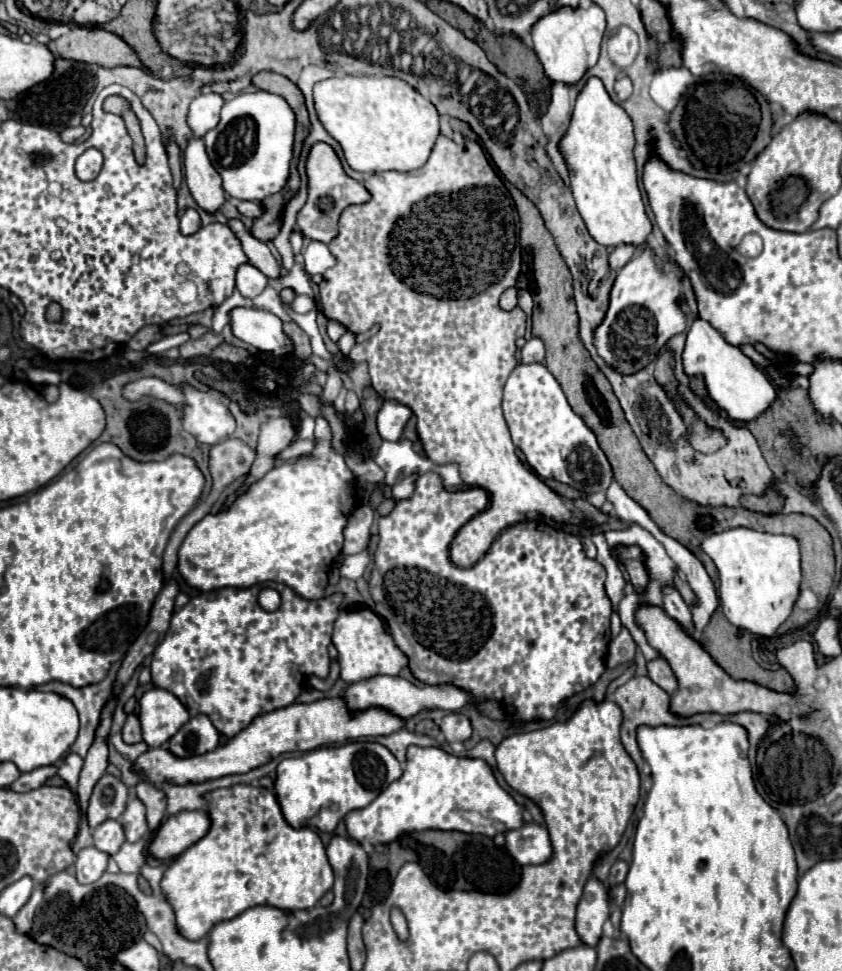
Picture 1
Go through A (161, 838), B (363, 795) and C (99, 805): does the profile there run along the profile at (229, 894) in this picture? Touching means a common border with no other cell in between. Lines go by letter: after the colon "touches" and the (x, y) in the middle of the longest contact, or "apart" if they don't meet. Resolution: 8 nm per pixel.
A: touches (199, 839)
B: touches (286, 819)
C: apart

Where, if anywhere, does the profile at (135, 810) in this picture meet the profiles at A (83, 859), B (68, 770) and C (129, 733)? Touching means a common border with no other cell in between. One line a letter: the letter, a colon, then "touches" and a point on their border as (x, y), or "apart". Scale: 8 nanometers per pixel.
A: apart
B: apart
C: apart

